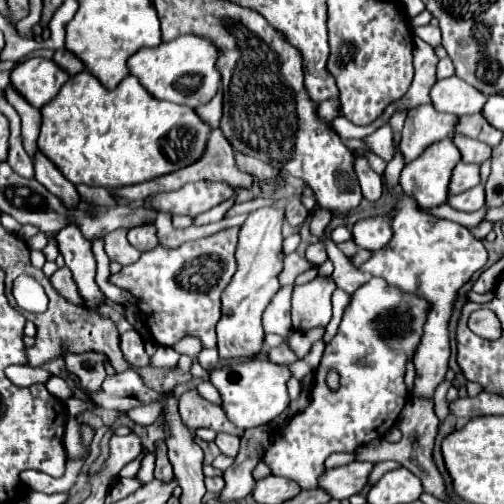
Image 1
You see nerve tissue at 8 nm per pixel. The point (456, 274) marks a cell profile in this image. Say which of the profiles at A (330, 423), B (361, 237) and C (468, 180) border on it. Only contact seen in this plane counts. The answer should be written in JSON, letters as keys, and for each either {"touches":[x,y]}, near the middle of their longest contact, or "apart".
{"A":{"touches":[408,294]},"B":{"touches":[388,241]},"C":"apart"}

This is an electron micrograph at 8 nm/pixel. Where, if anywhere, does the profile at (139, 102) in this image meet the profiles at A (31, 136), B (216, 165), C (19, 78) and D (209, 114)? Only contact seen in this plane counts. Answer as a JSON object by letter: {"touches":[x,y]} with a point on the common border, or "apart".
{"A":{"touches":[38,130]},"B":{"touches":[169,172]},"C":{"touches":[57,93]},"D":{"touches":[202,119]}}

